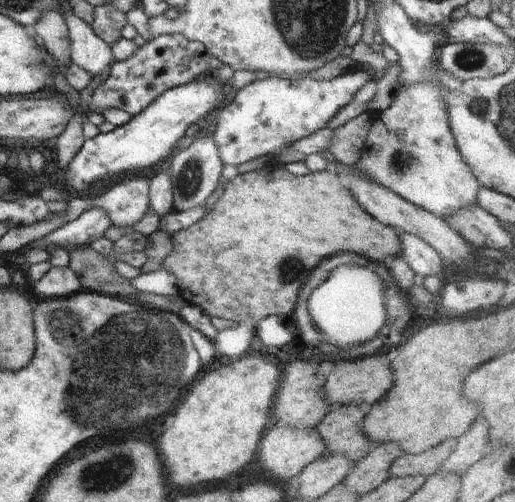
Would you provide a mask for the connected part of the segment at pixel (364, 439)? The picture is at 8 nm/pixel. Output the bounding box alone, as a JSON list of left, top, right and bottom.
[316,402,377,463]

